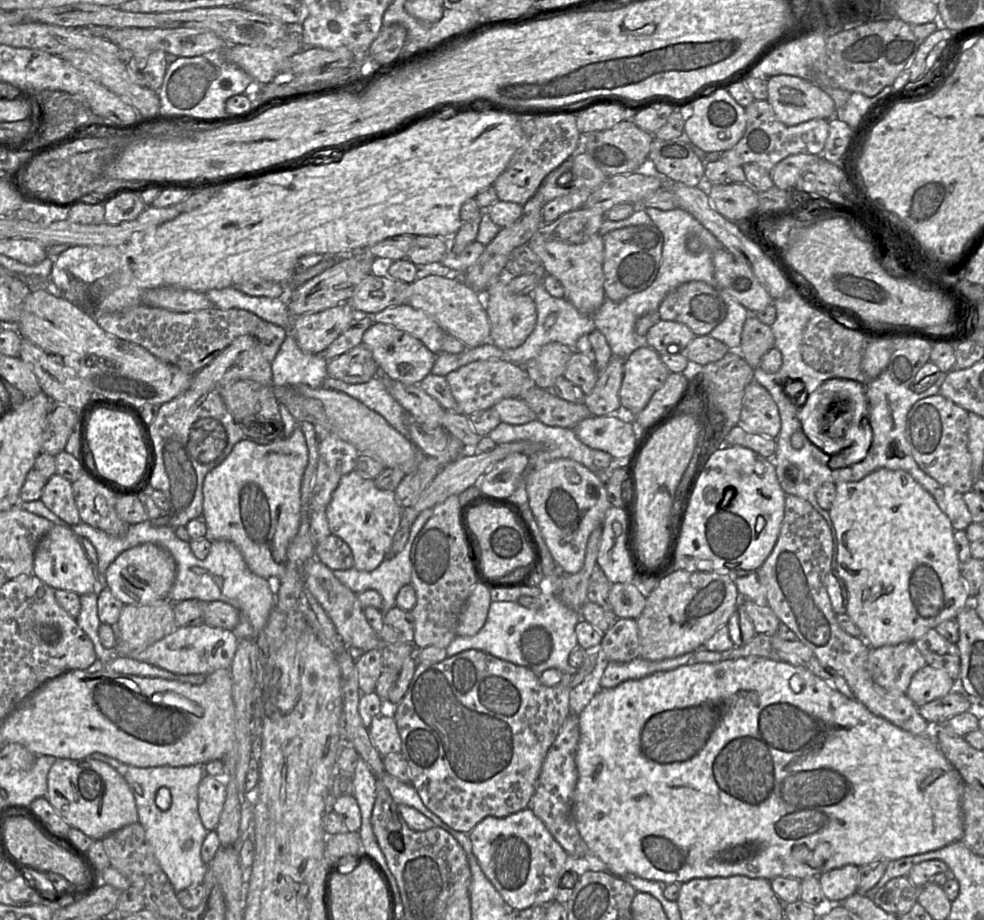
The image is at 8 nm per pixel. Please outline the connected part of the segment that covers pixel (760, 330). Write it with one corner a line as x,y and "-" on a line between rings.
755,315
746,319
741,335
740,353
754,369
760,366
762,357
775,346
775,337
770,326

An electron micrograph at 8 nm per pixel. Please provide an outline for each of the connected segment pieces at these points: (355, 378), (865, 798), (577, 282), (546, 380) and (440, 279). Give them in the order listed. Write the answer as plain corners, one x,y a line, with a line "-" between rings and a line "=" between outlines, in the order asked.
364,344
328,360
327,363
328,376
348,384
367,382
379,373
372,352
=
757,656
726,659
717,663
689,663
673,670
658,671
641,679
627,680
614,688
602,689
595,694
578,717
580,736
575,758
578,780
573,794
572,814
577,829
587,844
590,853
598,857
606,865
607,871
620,878
627,874
633,874
643,879
657,881
662,885
685,883
694,878
730,877
735,875
764,878
768,881
781,876
801,881
807,877
819,877
825,872
850,864
860,867
874,862
889,862
906,856
935,851
948,844
960,841
963,836
961,798
965,783
958,770
940,751
935,736
932,736
932,739
928,735
914,735
902,730
886,719
871,713
856,699
847,698
830,683
814,675
804,666
793,666
787,662
=
597,233
581,244
565,244
557,241
543,241
531,237
528,246
540,258
544,275
557,278
565,289
566,299
578,311
592,316
606,299
604,291
604,242
603,237
=
558,342
548,343
523,367
537,387
550,390
555,380
564,376
573,351
574,349
=
421,274
410,283
411,294
407,304
422,310
448,334
461,340
467,348
476,348
490,342
490,323
482,294
455,276
441,276
436,274

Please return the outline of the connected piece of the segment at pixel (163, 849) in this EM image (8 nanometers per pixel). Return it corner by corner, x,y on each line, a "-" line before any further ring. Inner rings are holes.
101,753
90,754
85,759
107,763
127,781
135,798
138,823
143,826
147,842
175,892
202,884
208,871
208,865
201,859
201,847
208,831
203,826
198,812
198,787
205,775
204,765
140,768
-
161,788
168,789
171,795
171,804
167,810
160,810
155,803
156,794
-
187,840
192,840
192,847
184,850
183,844

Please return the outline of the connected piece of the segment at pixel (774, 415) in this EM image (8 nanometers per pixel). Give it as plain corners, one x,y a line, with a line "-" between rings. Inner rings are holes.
753,380
744,391
740,423
752,433
777,438
781,430
778,406
769,391

